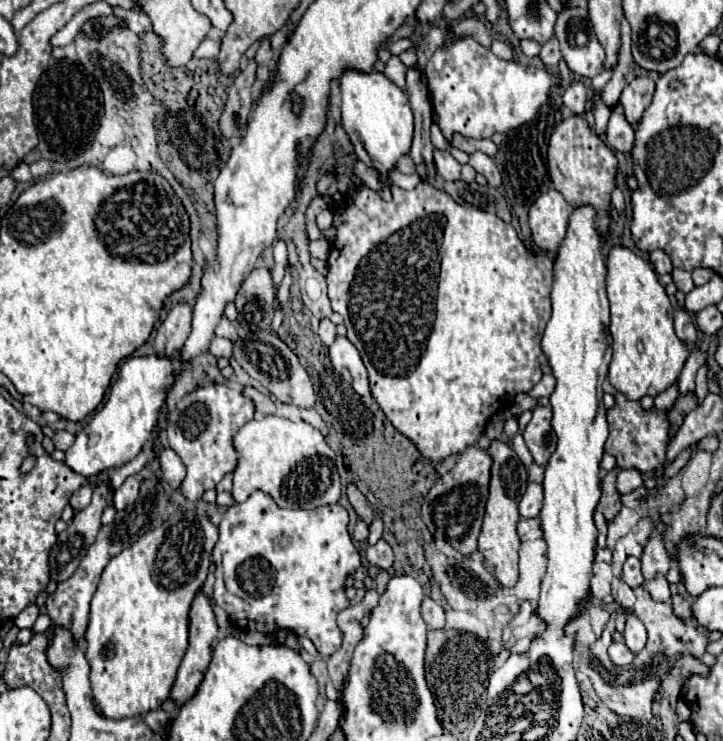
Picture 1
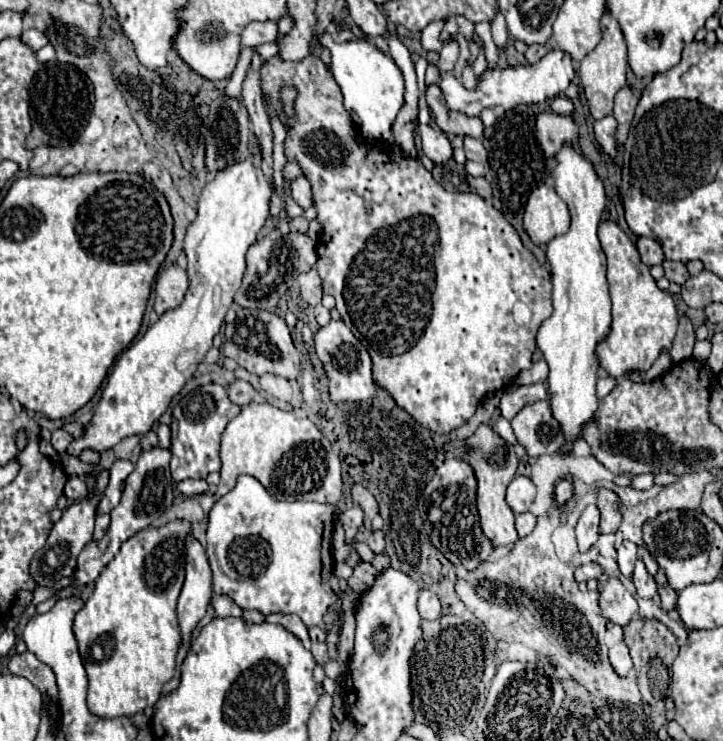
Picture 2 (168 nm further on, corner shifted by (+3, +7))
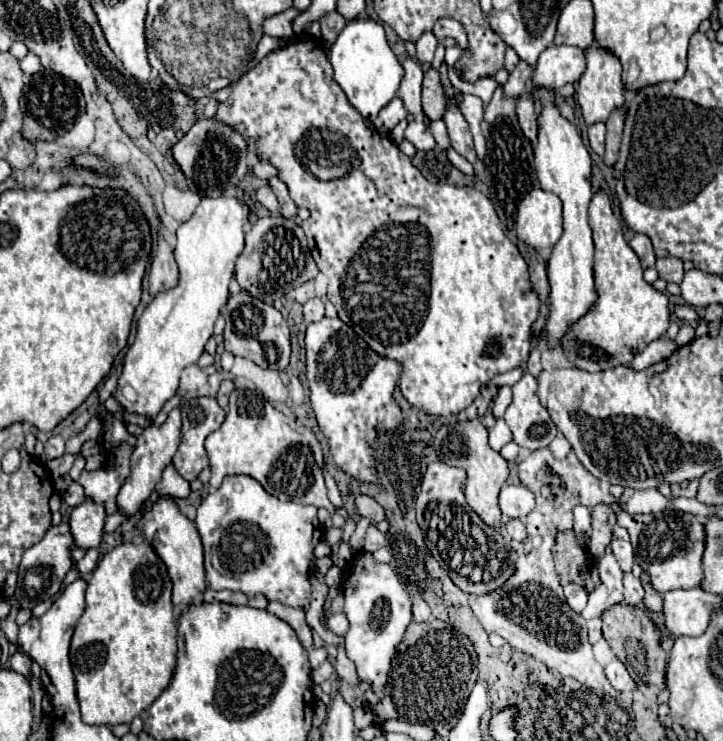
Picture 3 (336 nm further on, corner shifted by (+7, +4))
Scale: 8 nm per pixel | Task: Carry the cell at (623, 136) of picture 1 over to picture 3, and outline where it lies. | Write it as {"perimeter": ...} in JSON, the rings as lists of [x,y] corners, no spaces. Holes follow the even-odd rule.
{"perimeter":[[[594,124],[594,126],[588,128],[590,148],[592,148],[598,156],[604,156],[604,136],[606,136],[606,126],[604,126],[604,124]]]}

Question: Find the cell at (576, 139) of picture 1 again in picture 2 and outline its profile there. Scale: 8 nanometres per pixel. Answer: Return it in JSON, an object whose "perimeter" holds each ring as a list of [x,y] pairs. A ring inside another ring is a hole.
{"perimeter":[[[540,113],[536,119],[536,129],[538,129],[538,143],[544,151],[546,157],[554,159],[554,155],[558,155],[558,147],[562,143],[574,143],[574,147],[580,149],[578,145],[578,125],[570,115],[558,115],[558,113]]]}

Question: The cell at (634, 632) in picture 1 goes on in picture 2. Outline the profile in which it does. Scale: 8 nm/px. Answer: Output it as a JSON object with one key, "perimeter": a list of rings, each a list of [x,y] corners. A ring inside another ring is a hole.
{"perimeter":[[[608,579],[600,585],[600,609],[608,621],[616,621],[616,625],[626,627],[634,615],[638,615],[638,603],[634,595],[618,579]]]}

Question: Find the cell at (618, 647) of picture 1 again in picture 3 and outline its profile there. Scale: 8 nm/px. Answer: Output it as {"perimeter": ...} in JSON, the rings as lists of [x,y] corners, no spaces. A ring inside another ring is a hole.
{"perimeter":[[[612,660],[608,666],[606,666],[606,678],[610,680],[610,684],[618,690],[618,692],[632,692],[636,688],[634,680],[630,678],[626,666],[620,662],[620,660]]]}

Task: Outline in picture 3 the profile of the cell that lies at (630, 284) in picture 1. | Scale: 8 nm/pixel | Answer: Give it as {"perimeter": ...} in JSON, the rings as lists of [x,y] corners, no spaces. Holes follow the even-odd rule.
{"perimeter":[[[606,190],[594,192],[588,214],[594,232],[594,288],[598,298],[578,322],[570,324],[560,348],[576,368],[598,372],[630,364],[636,354],[668,330],[670,310],[668,298],[644,282],[640,260],[624,240],[620,220],[612,214]]]}

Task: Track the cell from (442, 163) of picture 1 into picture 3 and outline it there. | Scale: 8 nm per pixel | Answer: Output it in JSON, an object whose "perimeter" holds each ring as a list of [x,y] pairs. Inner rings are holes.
{"perimeter":[[[416,120],[408,122],[406,140],[410,140],[416,146],[416,150],[434,150],[436,148],[434,136],[430,134],[430,130],[424,122],[416,122]]]}

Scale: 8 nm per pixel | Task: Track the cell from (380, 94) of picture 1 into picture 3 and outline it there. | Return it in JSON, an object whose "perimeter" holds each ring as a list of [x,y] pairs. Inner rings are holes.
{"perimeter":[[[364,16],[346,22],[344,30],[330,48],[328,58],[334,66],[334,80],[346,92],[350,104],[368,120],[374,120],[378,112],[396,96],[404,76],[404,70],[386,40],[382,24]]]}

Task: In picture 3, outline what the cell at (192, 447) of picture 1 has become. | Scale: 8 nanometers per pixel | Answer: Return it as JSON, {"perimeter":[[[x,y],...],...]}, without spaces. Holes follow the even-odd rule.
{"perimeter":[[[194,398],[182,406],[182,442],[178,446],[178,452],[174,454],[174,466],[186,480],[198,478],[200,470],[208,466],[208,456],[204,450],[204,440],[210,432],[218,430],[224,422],[226,412],[218,406],[214,398]]]}

